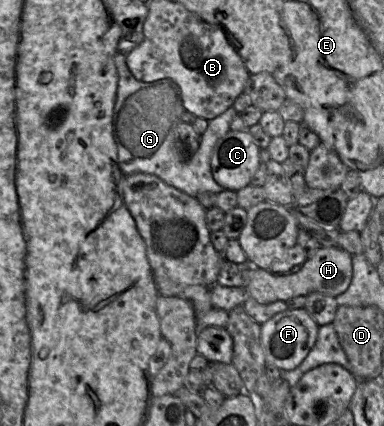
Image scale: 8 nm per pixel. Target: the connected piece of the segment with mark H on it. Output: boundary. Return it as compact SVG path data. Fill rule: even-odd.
M320 247L312 257L291 274L274 274L269 270L264 270L251 266L248 272L248 284L245 291L248 297L261 304L274 303L297 297L308 296L312 293L320 293L336 298L344 293L352 280L352 255L340 247Z

